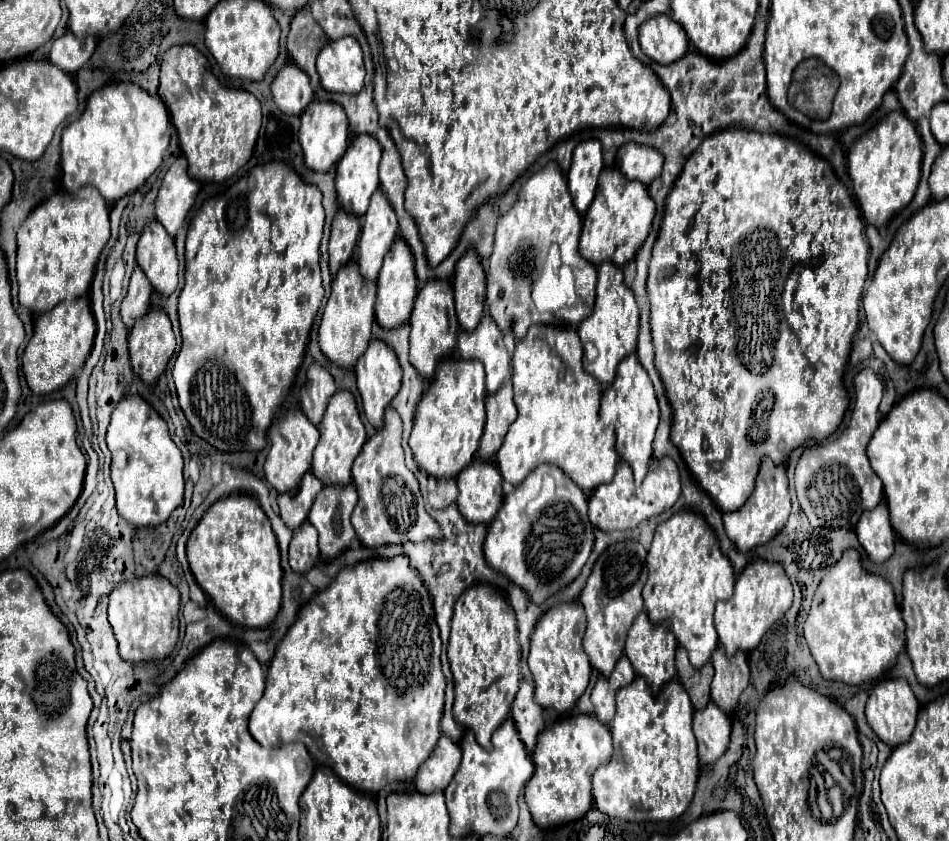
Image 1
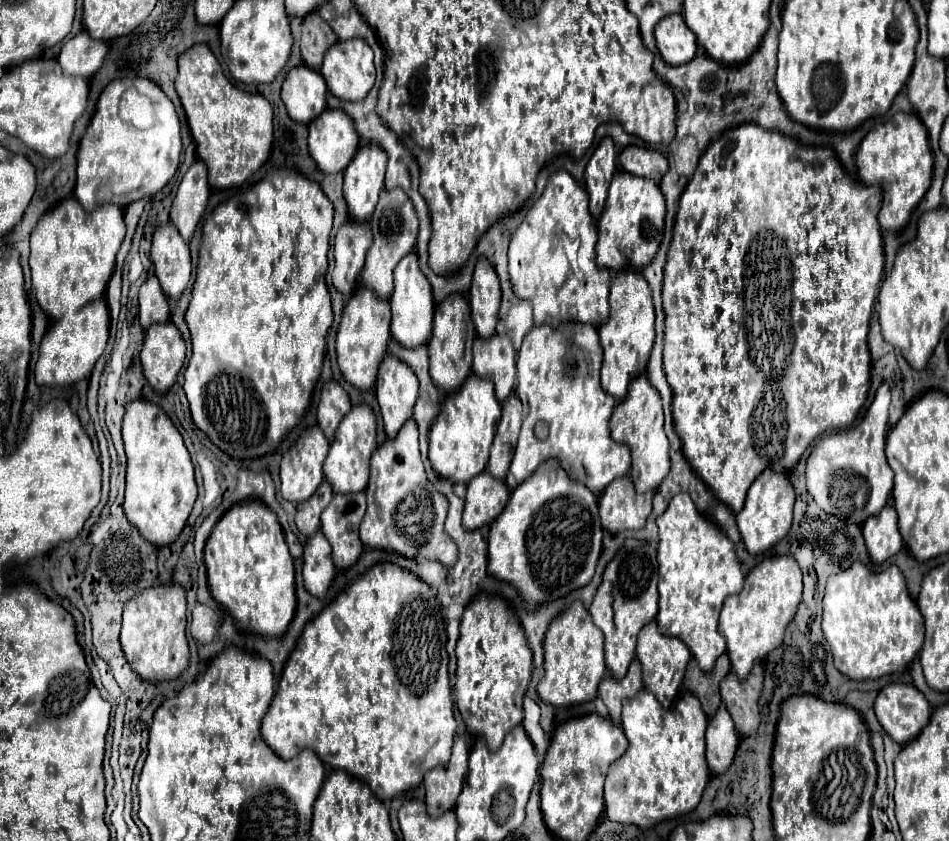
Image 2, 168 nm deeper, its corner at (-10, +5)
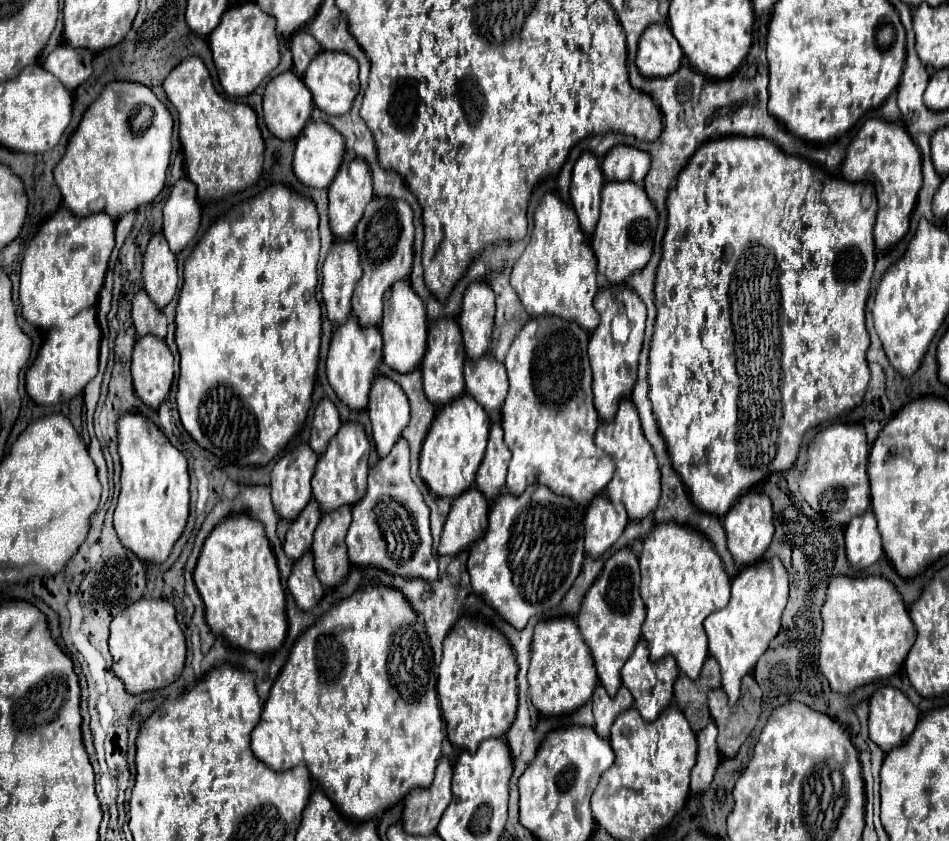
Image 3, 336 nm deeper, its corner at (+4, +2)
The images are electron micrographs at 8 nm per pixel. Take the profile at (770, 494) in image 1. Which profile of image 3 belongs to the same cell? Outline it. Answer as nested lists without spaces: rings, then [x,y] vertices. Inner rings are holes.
[[[753,490],[753,492],[747,492],[743,494],[735,506],[727,512],[727,516],[723,518],[723,528],[727,532],[727,544],[729,544],[729,552],[735,560],[737,566],[747,566],[747,564],[753,564],[757,562],[763,552],[767,550],[767,546],[771,544],[771,538],[773,538],[773,510],[771,510],[771,500]]]

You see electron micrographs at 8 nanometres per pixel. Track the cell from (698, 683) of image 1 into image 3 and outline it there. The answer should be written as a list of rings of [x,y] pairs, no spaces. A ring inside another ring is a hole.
[[[707,658],[703,672],[697,680],[687,678],[681,674],[675,682],[675,702],[685,712],[685,718],[689,720],[693,732],[699,732],[709,724],[711,714],[707,708],[707,694],[713,688],[721,686],[721,674],[719,674],[719,664],[715,658]]]

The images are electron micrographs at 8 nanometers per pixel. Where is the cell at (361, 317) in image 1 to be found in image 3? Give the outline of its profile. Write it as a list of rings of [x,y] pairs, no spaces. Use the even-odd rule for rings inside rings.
[[[349,316],[345,324],[341,324],[329,346],[327,356],[327,378],[337,398],[351,410],[365,410],[369,404],[369,388],[373,378],[377,376],[377,364],[383,360],[383,340],[379,328],[361,328],[355,316]]]

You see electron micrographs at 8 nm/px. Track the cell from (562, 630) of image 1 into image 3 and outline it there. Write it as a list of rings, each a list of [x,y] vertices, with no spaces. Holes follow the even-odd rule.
[[[571,618],[539,622],[535,626],[527,682],[533,706],[545,716],[571,714],[589,702],[593,688],[597,686],[597,670],[591,652]]]

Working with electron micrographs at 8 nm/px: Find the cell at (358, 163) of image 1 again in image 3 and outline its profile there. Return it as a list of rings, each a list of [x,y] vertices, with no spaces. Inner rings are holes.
[[[355,158],[341,164],[329,186],[329,226],[337,240],[353,238],[353,228],[361,220],[371,198],[373,182],[365,160]]]

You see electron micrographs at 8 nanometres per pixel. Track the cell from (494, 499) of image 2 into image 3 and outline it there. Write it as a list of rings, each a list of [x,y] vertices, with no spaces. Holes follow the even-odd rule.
[[[469,488],[467,492],[463,492],[451,504],[451,512],[447,514],[437,554],[455,556],[481,540],[481,536],[485,534],[487,514],[489,504],[477,488]]]

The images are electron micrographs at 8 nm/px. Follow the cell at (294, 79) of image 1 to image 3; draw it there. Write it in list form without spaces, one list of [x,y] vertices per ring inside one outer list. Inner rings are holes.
[[[283,72],[279,76],[275,76],[263,94],[263,114],[265,114],[265,126],[269,128],[269,132],[279,138],[279,140],[295,140],[297,132],[301,132],[301,128],[305,128],[305,124],[311,118],[313,112],[313,98],[309,88],[303,84],[303,80],[293,72]]]

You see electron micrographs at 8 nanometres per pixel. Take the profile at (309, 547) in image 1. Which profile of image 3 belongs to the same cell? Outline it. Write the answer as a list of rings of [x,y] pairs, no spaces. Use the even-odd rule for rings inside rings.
[[[307,552],[301,560],[295,562],[293,572],[287,580],[287,588],[291,596],[295,598],[299,610],[307,612],[311,610],[325,594],[321,582],[315,576],[315,566],[313,566],[313,554]]]

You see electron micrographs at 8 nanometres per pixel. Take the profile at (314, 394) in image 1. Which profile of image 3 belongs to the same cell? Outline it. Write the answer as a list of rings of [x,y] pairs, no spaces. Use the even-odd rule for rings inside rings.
[[[323,398],[317,404],[317,408],[315,408],[313,428],[311,428],[311,440],[309,440],[311,448],[319,456],[325,454],[325,448],[329,446],[329,440],[337,434],[339,426],[341,426],[341,420],[339,420],[335,404],[329,398]]]

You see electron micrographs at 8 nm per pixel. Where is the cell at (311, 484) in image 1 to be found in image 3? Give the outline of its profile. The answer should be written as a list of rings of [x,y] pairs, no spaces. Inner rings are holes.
[[[311,500],[307,504],[307,508],[301,512],[301,516],[291,522],[285,544],[283,544],[283,550],[291,560],[299,560],[305,552],[311,550],[313,532],[317,528],[319,520],[321,520],[321,510],[319,510],[317,502]]]

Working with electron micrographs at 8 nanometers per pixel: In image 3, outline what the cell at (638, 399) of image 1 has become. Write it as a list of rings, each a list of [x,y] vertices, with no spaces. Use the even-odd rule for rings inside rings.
[[[631,398],[621,400],[613,424],[603,422],[597,428],[595,444],[597,444],[597,448],[601,448],[609,456],[613,456],[613,462],[615,462],[615,476],[607,484],[607,492],[605,492],[609,496],[609,500],[613,500],[615,504],[617,502],[625,504],[629,520],[643,520],[645,516],[655,512],[657,504],[659,504],[659,496],[661,496],[659,468],[657,468],[655,452],[653,452],[649,440],[645,440],[645,436],[641,432],[639,414],[637,414],[637,408],[631,402]]]

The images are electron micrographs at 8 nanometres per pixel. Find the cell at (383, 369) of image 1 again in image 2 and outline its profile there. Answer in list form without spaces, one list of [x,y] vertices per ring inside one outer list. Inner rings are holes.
[[[385,355],[377,373],[377,401],[381,407],[385,433],[395,437],[401,425],[411,419],[411,411],[417,399],[419,381],[405,361]]]

